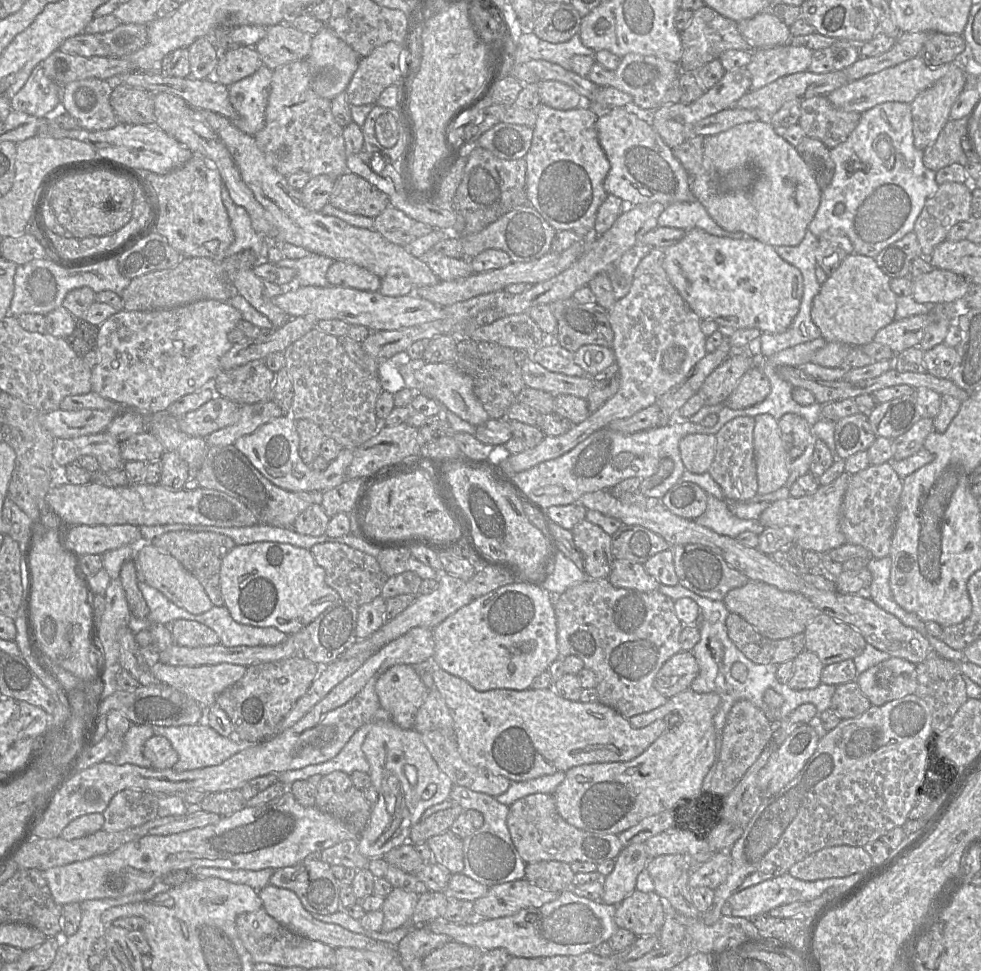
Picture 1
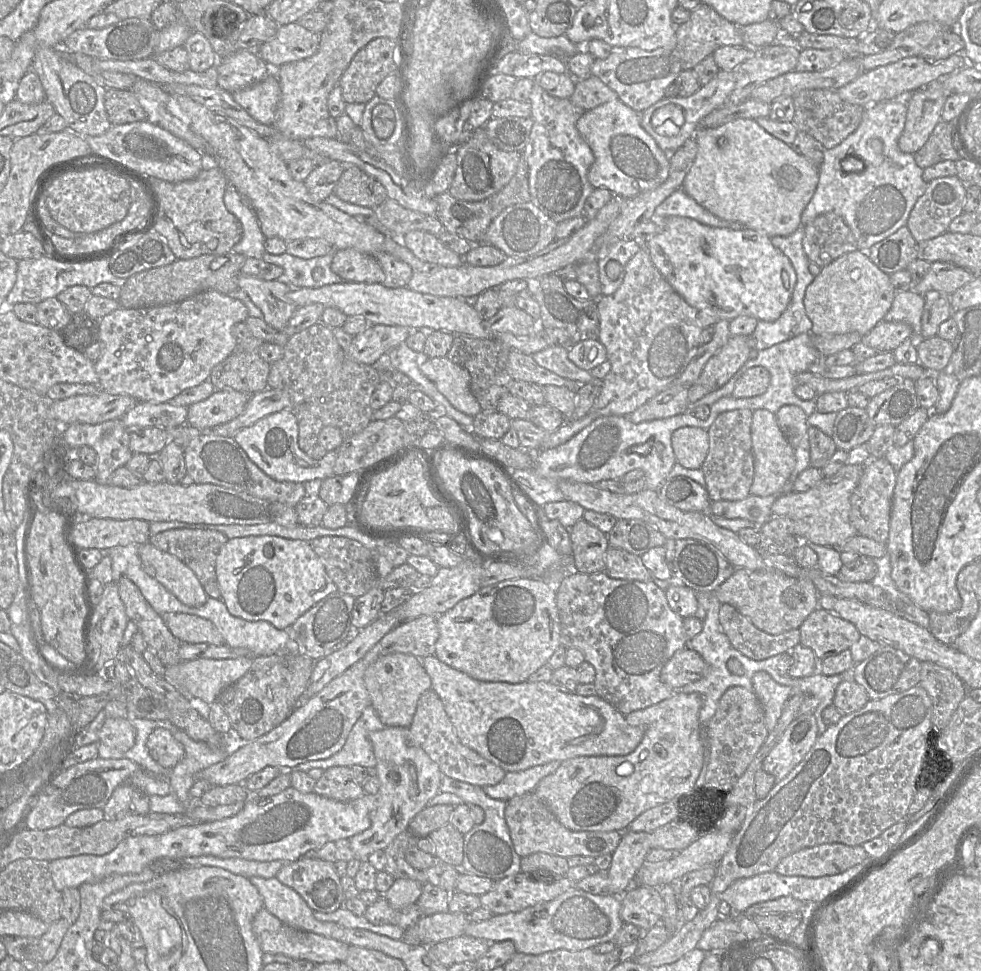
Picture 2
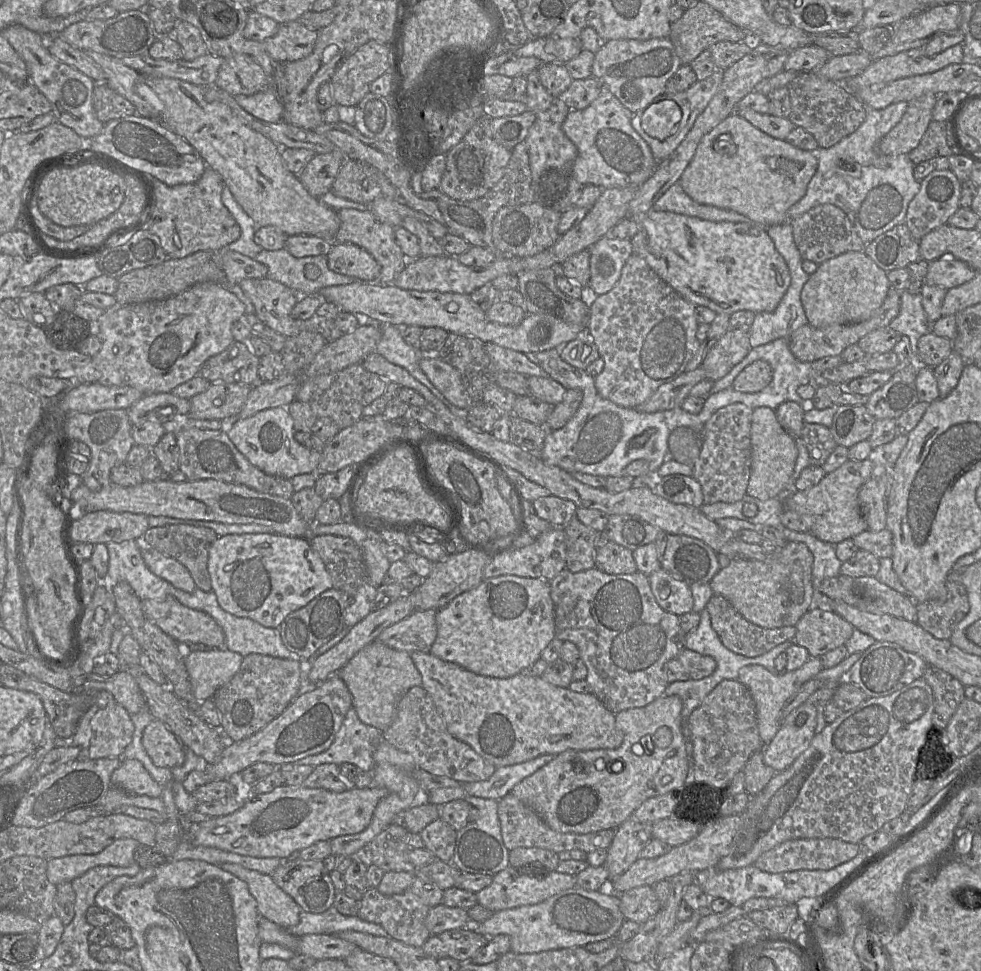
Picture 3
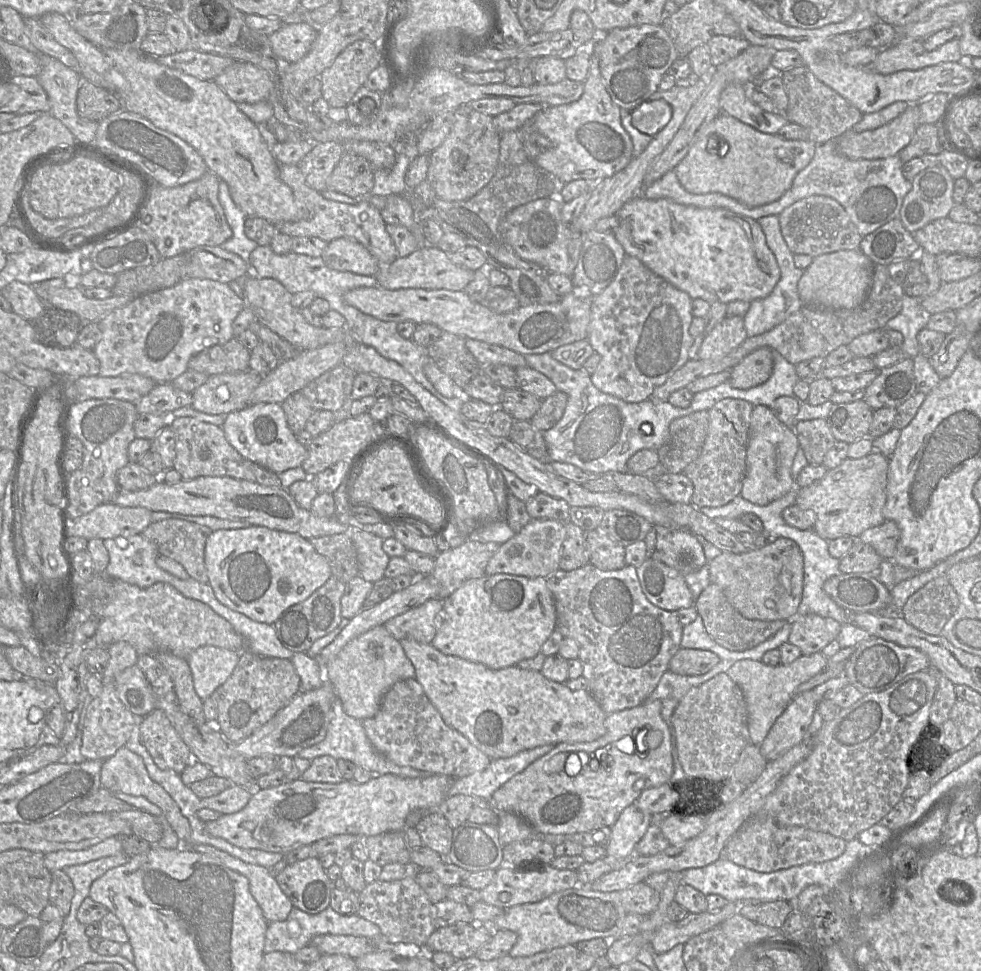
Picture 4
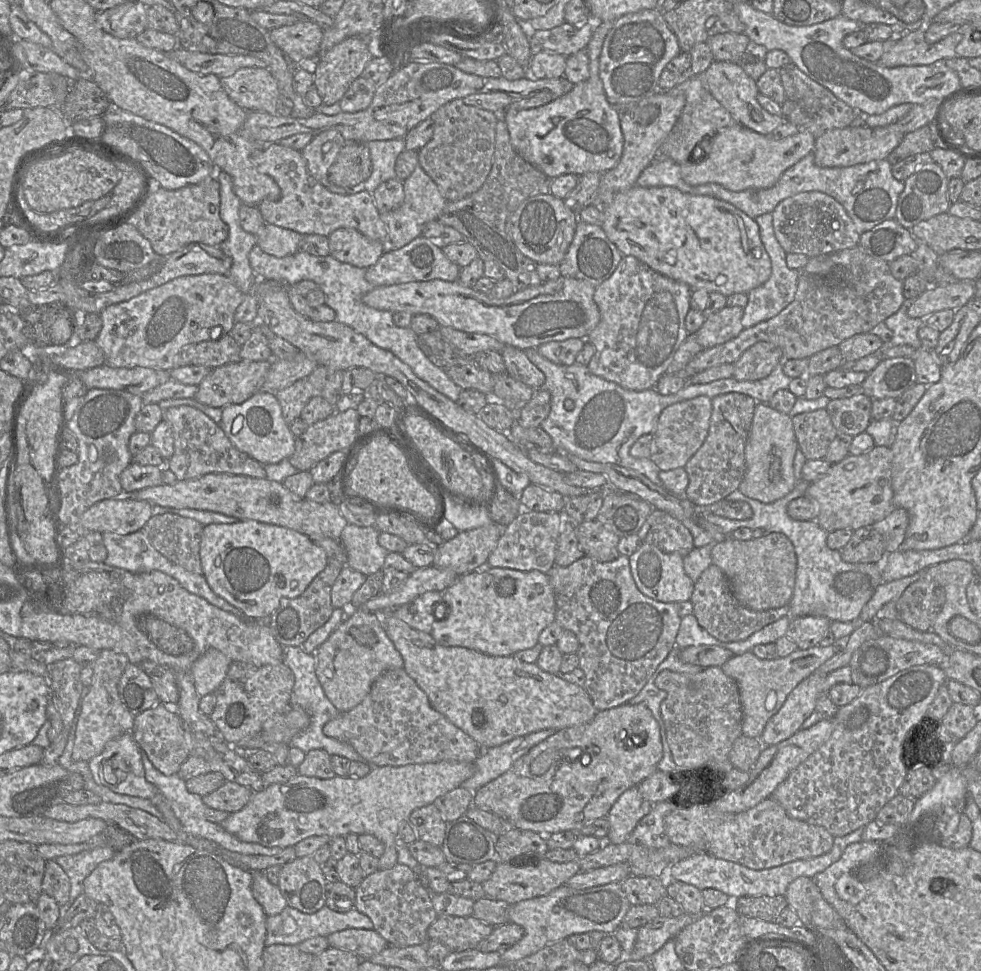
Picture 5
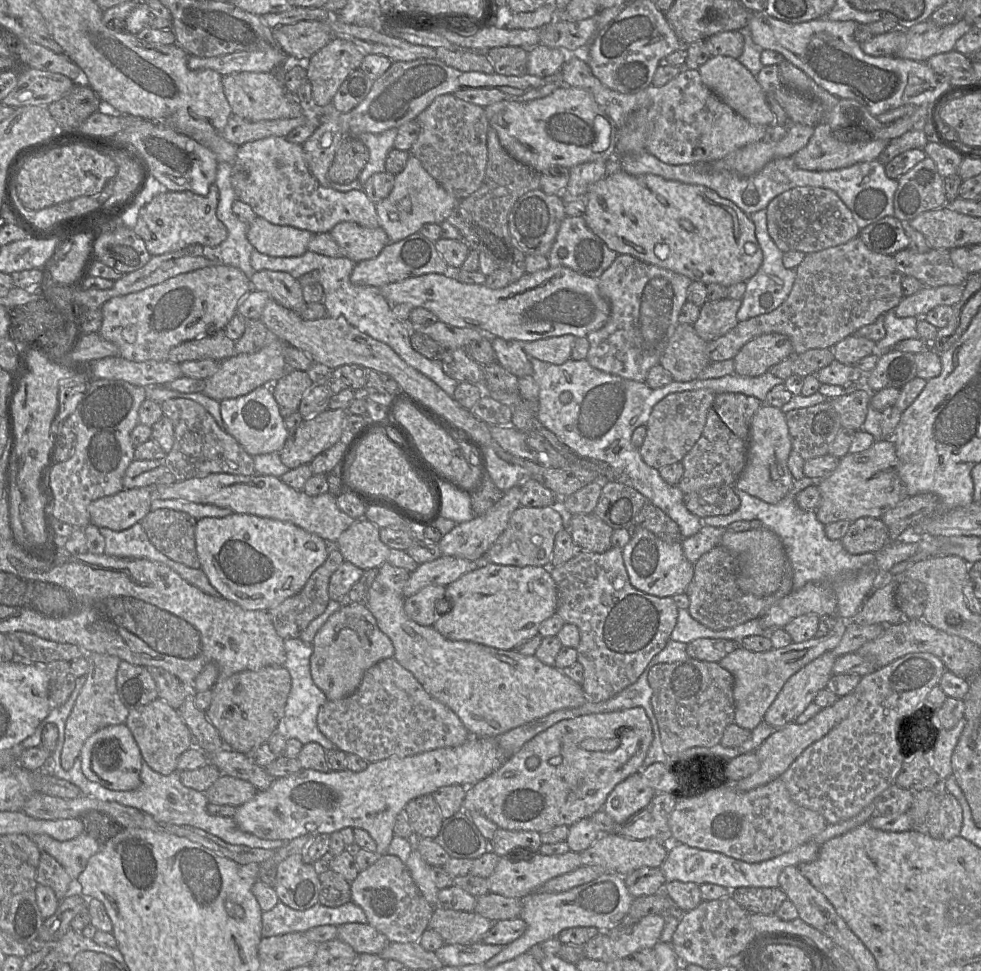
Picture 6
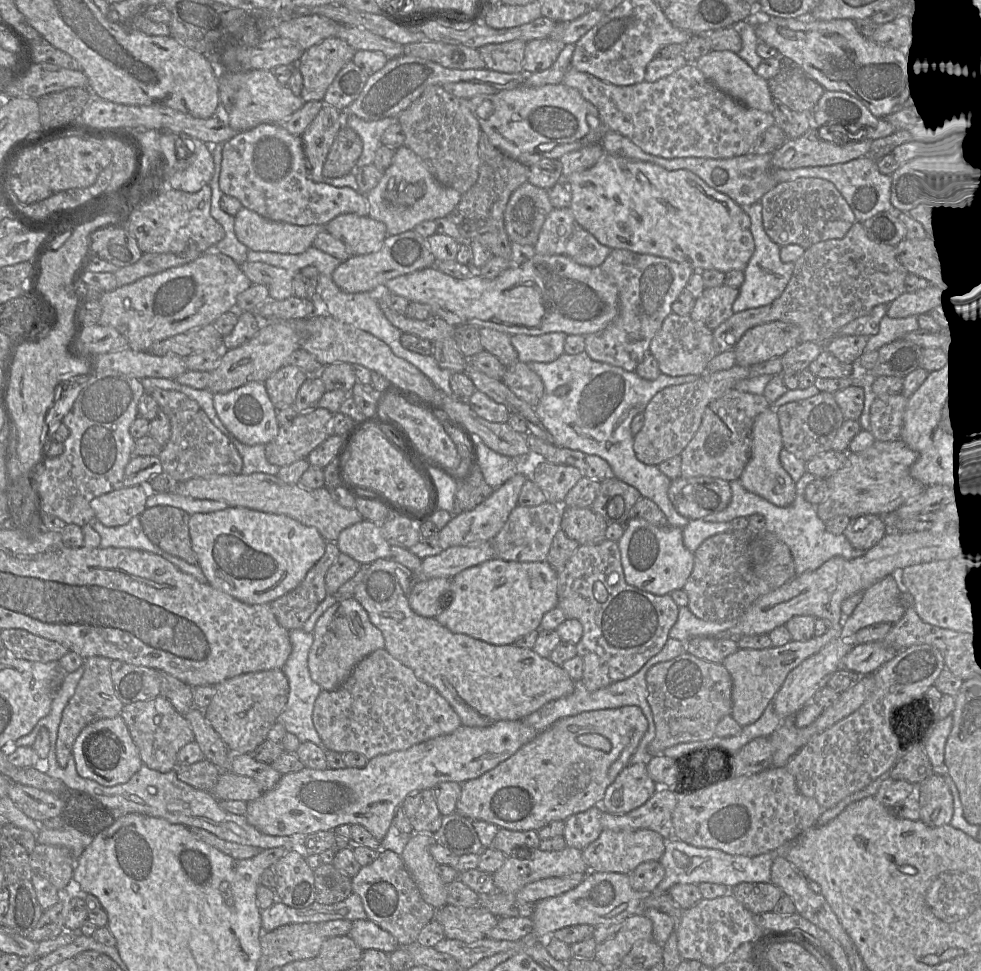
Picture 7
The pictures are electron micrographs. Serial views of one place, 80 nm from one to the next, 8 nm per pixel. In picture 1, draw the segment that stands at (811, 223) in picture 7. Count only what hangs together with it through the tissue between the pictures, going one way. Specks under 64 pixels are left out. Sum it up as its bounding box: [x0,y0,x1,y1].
[816,232,854,276]

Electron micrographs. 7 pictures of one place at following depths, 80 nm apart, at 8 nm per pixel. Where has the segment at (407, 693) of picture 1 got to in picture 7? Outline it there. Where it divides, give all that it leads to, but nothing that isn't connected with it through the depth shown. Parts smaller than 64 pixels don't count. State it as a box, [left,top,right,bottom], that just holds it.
[308,598,384,690]

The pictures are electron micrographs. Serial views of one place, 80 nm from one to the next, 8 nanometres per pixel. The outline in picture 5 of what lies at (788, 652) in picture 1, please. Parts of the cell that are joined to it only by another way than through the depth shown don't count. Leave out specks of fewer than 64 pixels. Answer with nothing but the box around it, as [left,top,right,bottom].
[690,564,789,642]

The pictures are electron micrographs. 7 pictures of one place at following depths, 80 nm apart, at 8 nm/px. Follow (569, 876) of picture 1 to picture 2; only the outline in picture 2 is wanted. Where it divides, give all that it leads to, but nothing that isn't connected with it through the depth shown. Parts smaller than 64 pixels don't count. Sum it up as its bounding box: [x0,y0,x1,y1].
[520,852,569,882]

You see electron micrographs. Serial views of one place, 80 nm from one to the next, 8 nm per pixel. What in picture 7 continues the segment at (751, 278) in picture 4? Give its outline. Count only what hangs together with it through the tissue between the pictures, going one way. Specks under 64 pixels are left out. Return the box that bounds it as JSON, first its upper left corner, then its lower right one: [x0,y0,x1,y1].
[568,153,755,273]

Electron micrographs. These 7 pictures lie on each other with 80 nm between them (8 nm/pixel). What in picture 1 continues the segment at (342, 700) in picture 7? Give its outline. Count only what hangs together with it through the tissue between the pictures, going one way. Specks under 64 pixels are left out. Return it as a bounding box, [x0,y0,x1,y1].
[421,730,511,797]

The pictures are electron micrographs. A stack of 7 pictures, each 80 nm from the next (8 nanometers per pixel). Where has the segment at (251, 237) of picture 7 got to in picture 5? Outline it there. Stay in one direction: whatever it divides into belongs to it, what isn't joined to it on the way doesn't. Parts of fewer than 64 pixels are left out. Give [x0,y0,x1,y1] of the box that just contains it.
[256,223,303,258]

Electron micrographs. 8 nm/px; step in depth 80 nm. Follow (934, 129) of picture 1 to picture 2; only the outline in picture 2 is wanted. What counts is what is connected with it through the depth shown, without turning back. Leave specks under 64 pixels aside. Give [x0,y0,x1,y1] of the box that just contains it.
[898,88,952,154]

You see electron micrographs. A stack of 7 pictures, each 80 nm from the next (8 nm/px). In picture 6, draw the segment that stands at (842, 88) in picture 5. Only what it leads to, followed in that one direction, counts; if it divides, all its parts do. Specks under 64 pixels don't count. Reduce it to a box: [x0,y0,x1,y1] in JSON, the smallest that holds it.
[748,13,956,116]

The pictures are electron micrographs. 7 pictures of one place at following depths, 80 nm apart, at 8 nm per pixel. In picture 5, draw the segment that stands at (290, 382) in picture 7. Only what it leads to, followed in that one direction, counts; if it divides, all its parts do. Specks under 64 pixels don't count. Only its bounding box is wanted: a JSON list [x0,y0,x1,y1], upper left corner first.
[276,379,312,426]

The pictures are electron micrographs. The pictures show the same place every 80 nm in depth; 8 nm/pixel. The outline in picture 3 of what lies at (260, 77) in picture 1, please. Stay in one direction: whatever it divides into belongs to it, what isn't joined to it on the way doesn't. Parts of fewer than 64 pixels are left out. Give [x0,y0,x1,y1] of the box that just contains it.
[234,87,284,123]

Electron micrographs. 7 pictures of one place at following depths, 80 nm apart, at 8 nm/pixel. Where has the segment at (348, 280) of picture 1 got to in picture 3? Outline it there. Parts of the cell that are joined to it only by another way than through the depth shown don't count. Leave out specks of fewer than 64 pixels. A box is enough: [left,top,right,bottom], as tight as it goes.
[326,243,381,282]

